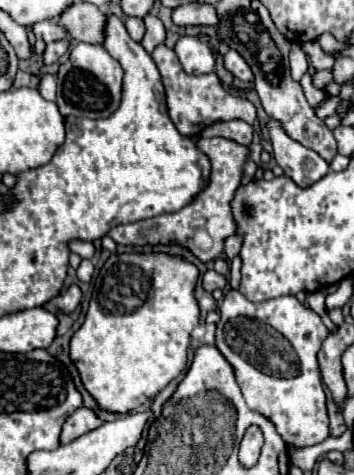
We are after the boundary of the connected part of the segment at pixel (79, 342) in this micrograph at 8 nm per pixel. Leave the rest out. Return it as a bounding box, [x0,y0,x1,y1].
[70,252,200,414]

